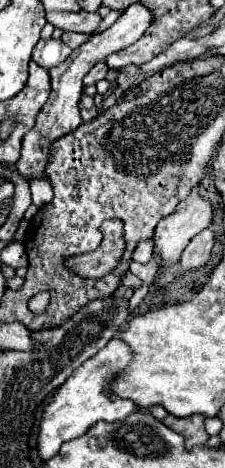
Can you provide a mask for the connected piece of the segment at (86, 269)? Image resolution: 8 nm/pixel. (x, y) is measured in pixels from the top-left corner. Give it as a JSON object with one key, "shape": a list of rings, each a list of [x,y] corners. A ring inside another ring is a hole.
{"shape":[[[105,220],[100,230],[103,240],[95,252],[69,256],[69,260],[65,260],[65,266],[73,270],[73,274],[83,278],[101,278],[117,266],[125,248],[123,224],[121,220]]]}

